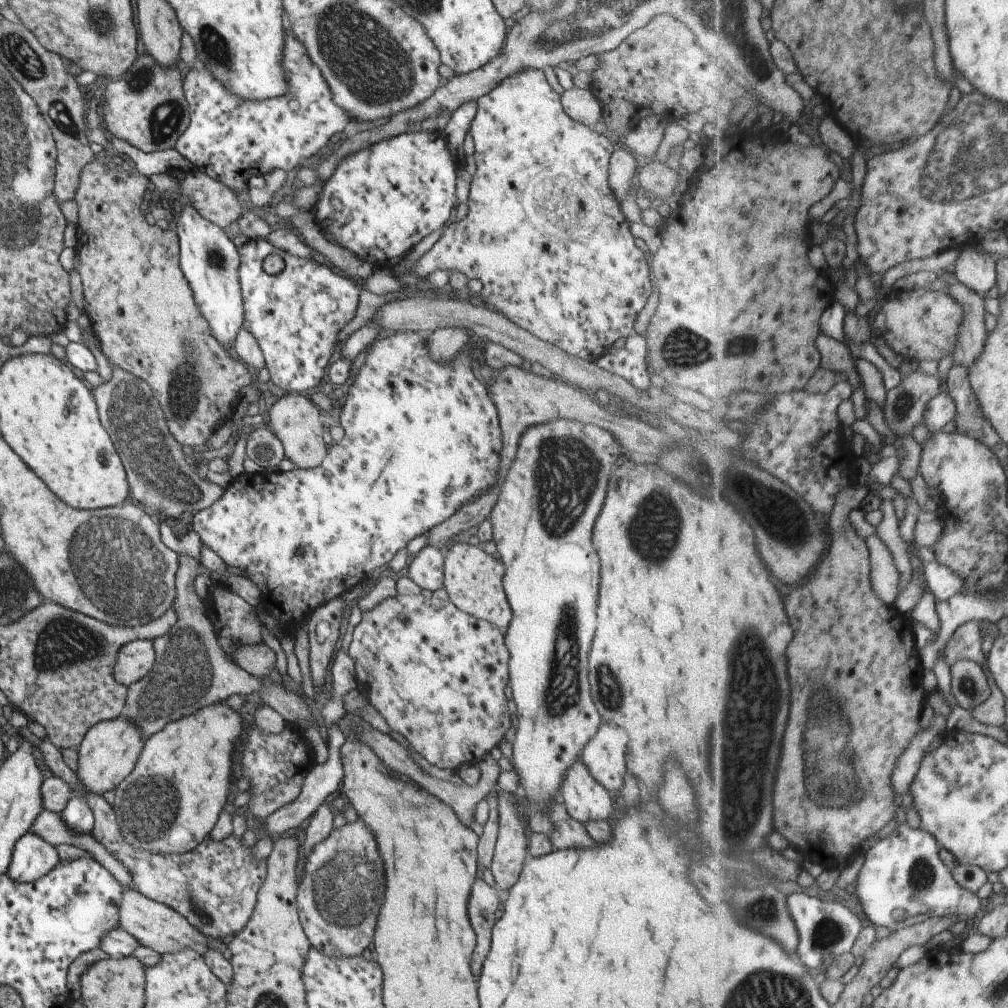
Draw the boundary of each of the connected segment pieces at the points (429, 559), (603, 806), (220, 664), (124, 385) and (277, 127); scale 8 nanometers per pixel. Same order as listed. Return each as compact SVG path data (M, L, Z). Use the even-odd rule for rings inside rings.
M425 547L408 566L408 577L422 589L442 589L444 560L438 547Z
M582 757L566 772L560 792L566 812L583 825L592 820L607 821L616 809L610 793L590 776Z
M178 553L178 560L173 602L178 622L169 632L153 640L156 654L154 668L144 678L128 686L126 706L121 717L130 724L136 724L142 736L148 739L174 720L250 690L258 694L263 703L280 714L290 726L298 729L301 726L302 731L313 727L326 737L326 722L320 717L320 710L306 704L295 690L286 691L282 685L262 687L262 682L256 676L252 678L252 674L226 656L206 614L205 601L199 599L194 589L194 582L200 573L200 562L184 553Z
M110 362L109 365L113 370L112 378L92 388L91 392L100 424L120 456L133 498L170 520L179 519L184 512L196 513L213 506L224 494L224 489L206 482L199 470L186 464L150 386L142 378L132 376Z
M286 27L282 68L288 92L272 100L242 100L234 96L208 68L196 65L186 74L183 90L190 110L190 124L178 138L178 150L197 170L220 180L228 188L242 190L252 177L280 168L296 171L304 158L318 154L334 134L349 130L352 118L334 100L322 72L308 58L302 42Z

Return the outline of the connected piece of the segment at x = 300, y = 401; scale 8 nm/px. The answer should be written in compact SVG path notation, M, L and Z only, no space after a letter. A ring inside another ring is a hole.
M289 393L276 399L270 399L268 408L269 428L280 440L284 447L284 456L294 464L294 468L306 470L318 467L324 461L328 449L322 436L325 424L315 404L297 393Z

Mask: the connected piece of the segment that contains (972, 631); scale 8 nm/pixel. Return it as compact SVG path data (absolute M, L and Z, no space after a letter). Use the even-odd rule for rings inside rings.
M970 620L962 624L951 638L945 650L946 661L951 668L963 659L974 660L982 666L989 666L990 656L986 656L982 650L984 637L982 638L980 621Z

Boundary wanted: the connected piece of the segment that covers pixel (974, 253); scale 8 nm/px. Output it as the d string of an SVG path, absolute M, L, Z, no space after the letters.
M977 244L959 248L956 274L961 282L979 294L988 294L999 283L997 258L977 251Z

